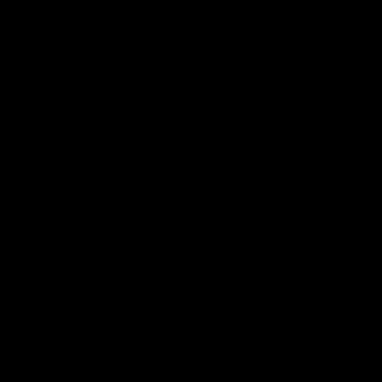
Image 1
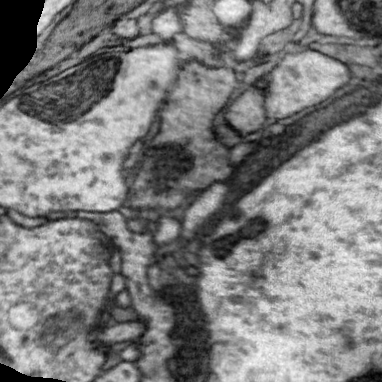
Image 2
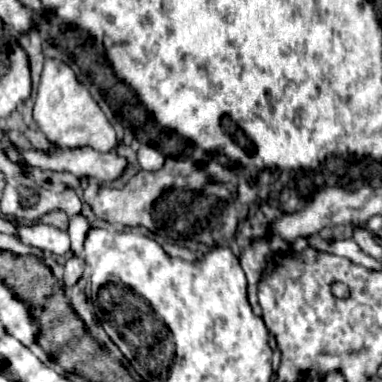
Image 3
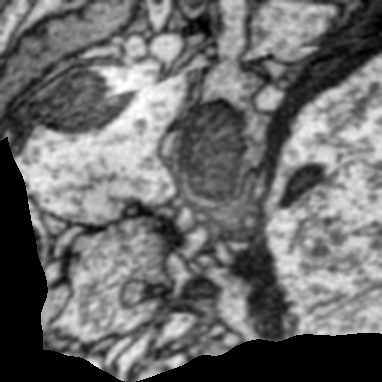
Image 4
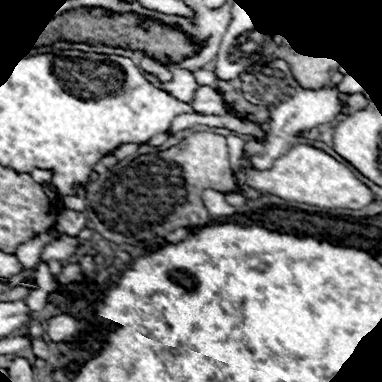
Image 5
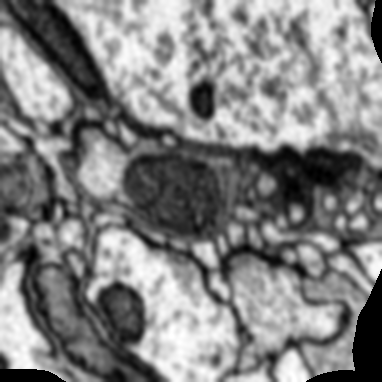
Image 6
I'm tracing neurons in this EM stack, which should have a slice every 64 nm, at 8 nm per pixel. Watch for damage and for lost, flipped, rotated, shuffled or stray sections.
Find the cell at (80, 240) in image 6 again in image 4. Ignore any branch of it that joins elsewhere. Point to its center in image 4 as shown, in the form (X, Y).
(135, 47)

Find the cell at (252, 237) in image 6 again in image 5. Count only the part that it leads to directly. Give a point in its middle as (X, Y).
(28, 253)

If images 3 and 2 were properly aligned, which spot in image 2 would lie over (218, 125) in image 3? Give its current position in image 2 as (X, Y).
(254, 220)

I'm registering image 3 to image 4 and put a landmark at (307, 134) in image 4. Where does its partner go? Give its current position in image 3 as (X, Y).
(190, 123)

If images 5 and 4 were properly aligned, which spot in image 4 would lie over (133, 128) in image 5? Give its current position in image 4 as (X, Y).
(163, 107)

